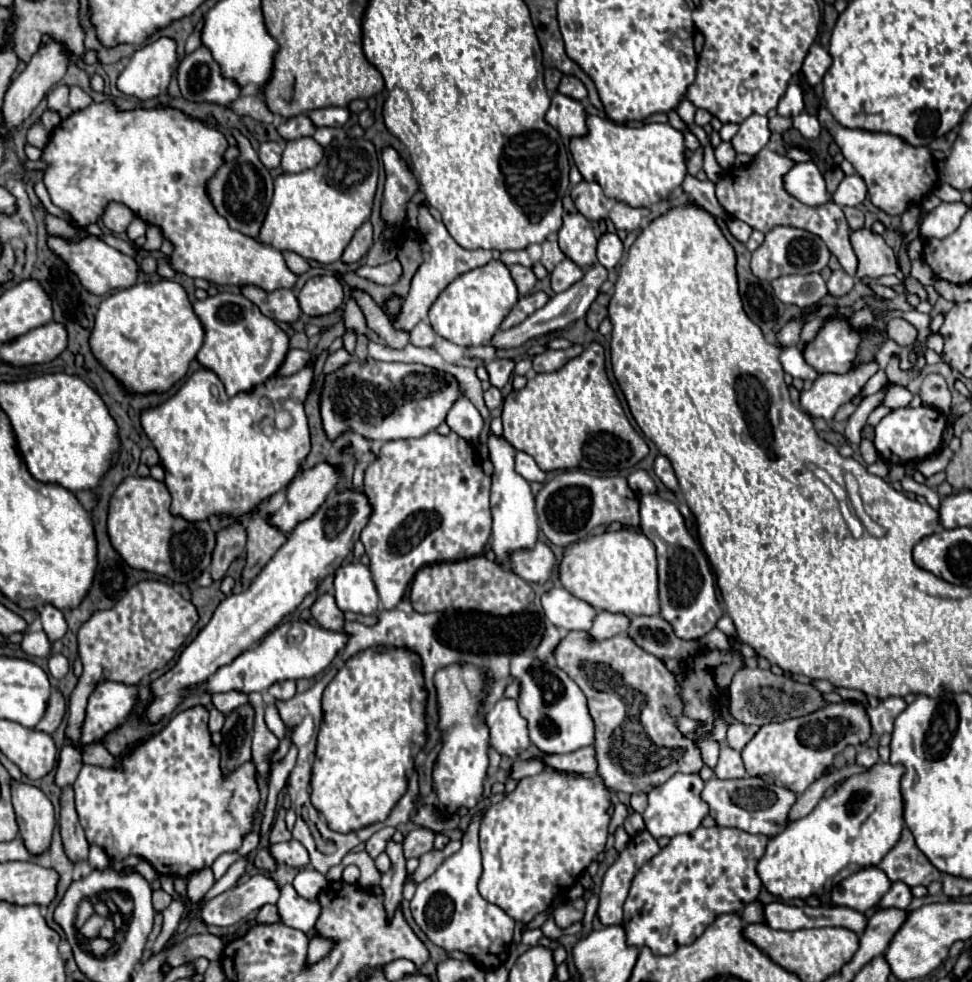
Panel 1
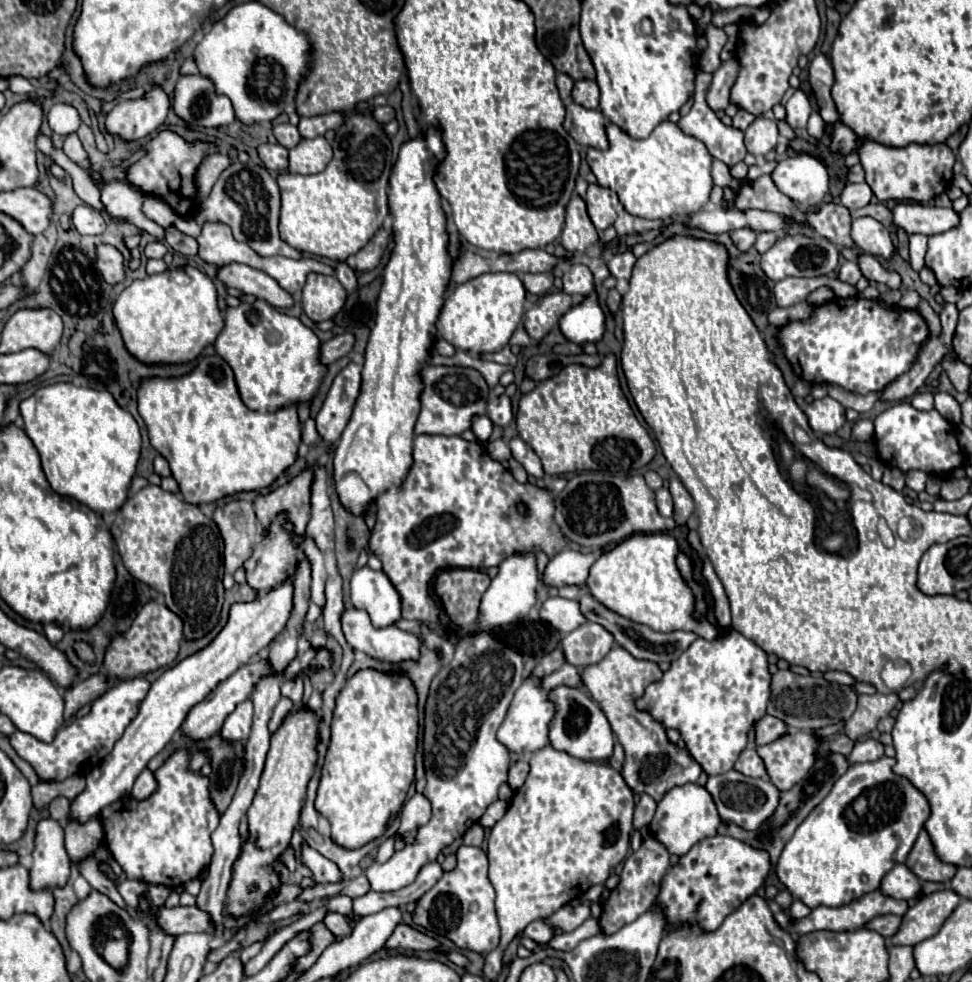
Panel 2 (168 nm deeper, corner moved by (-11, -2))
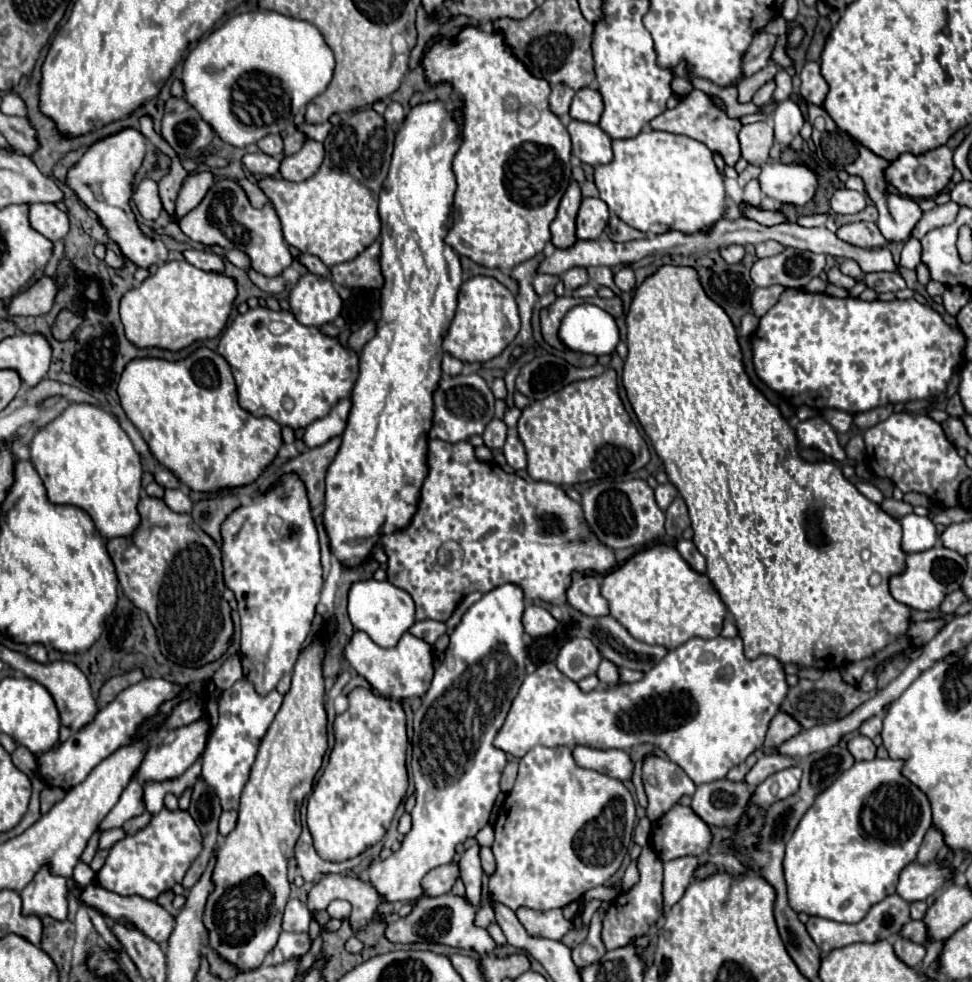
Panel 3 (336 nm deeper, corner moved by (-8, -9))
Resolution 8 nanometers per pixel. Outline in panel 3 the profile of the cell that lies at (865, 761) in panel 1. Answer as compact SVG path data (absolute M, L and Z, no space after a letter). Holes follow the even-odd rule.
M855 736L849 744L849 752L853 754L853 758L859 760L873 760L875 758L875 746L867 736Z

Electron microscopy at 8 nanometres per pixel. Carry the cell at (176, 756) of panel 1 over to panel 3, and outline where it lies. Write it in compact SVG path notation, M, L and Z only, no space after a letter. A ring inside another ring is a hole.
M167 810L153 814L151 822L133 836L119 840L105 860L105 866L97 872L97 884L117 894L139 894L147 900L155 900L159 894L181 884L187 868L195 862L203 850L203 838L199 826L187 810Z

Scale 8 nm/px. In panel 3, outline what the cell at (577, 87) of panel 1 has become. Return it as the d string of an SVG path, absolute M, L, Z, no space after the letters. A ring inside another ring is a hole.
M581 88L579 92L575 92L575 98L569 110L571 118L597 124L601 118L601 112L603 112L603 100L595 88Z

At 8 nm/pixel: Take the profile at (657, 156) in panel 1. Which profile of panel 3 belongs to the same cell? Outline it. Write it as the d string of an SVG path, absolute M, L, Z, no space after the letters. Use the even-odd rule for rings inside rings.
M645 128L631 140L613 140L613 160L595 166L595 186L599 198L625 224L653 234L667 230L691 234L709 228L723 216L727 196L705 144L653 128Z

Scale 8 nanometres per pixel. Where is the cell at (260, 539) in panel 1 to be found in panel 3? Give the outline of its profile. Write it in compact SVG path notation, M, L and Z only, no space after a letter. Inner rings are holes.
M333 438L319 448L305 450L297 458L289 460L275 474L275 480L285 476L287 472L295 472L307 488L307 498L309 498L311 510L319 508L323 504L323 498L325 498L325 472L327 472L327 466L331 464L331 460L335 458L339 444L341 444L341 438Z

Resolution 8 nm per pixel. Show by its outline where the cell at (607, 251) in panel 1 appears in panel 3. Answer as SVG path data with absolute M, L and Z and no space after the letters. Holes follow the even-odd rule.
M621 268L615 272L615 284L623 290L623 292L629 292L635 288L635 274L631 268Z

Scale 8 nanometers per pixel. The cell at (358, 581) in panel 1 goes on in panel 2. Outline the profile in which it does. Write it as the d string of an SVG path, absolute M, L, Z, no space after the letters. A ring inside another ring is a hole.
M362 567L350 581L350 599L354 609L370 615L376 629L390 627L402 619L402 599L384 571Z

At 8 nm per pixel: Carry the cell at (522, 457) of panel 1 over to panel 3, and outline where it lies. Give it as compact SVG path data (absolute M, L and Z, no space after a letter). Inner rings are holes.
M509 434L507 442L503 446L503 454L507 458L507 464L515 470L525 470L527 468L527 458L525 458L525 448L521 444L521 440L517 438L517 434Z

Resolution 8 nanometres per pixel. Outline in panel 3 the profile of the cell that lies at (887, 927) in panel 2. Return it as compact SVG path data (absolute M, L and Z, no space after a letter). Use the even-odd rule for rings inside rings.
M907 922L901 932L899 932L901 938L907 938L911 942L917 942L917 944L925 944L927 940L927 934L925 934L925 924L923 922Z

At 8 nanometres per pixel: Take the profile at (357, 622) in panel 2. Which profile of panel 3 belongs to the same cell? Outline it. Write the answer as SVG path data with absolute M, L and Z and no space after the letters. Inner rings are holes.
M355 630L347 648L345 656L349 664L381 694L389 694L395 700L401 698L413 698L423 696L431 684L433 676L433 646L423 642L421 638L415 638L413 634L405 632L399 638L399 644L395 648L381 648L377 646L365 632Z

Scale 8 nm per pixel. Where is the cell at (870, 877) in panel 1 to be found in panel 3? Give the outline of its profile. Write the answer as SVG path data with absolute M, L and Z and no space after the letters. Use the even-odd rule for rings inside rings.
M935 860L929 862L927 866L911 862L899 874L897 894L907 902L927 900L939 888L947 886L951 878L953 878L953 872L947 868L941 868L941 864Z

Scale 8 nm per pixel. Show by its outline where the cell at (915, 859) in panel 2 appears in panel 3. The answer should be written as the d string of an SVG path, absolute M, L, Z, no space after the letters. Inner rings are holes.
M931 828L923 838L923 844L921 844L919 854L917 854L917 862L929 864L939 854L941 848L943 848L943 836L935 828Z

